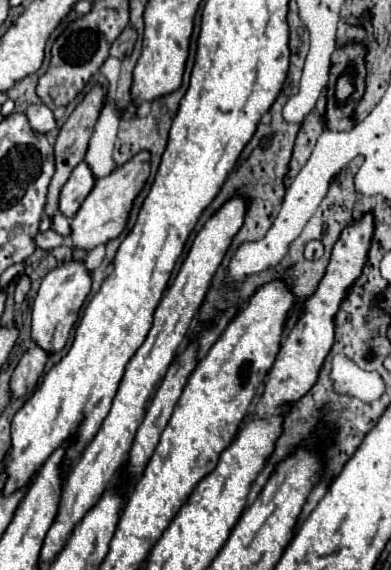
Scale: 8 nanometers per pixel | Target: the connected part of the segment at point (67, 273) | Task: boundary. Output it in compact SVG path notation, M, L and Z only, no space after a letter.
M72 259L48 271L48 275L42 279L42 285L32 305L32 339L42 349L46 349L48 353L54 353L66 345L70 331L78 321L78 313L90 293L90 287L92 287L92 277L84 261Z

